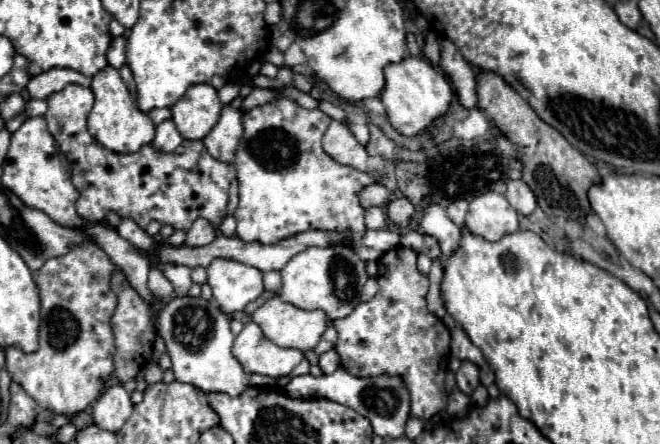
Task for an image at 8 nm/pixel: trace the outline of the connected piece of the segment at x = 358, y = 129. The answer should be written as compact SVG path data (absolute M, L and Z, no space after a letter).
M350 118L346 120L346 126L352 130L352 134L356 136L356 140L358 140L360 144L366 144L366 142L368 142L368 126L356 124L356 122L352 122Z

